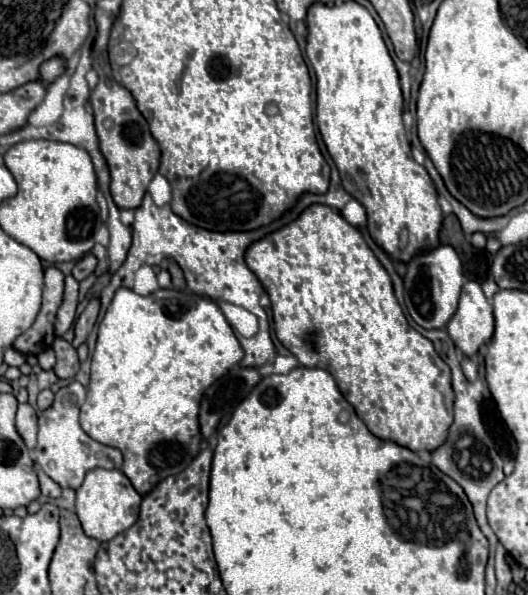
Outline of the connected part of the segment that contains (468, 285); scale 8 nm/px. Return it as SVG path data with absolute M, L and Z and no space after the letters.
M475 280L465 282L457 312L447 322L451 340L465 356L473 356L479 346L491 340L493 328L493 310L481 290L481 284Z

